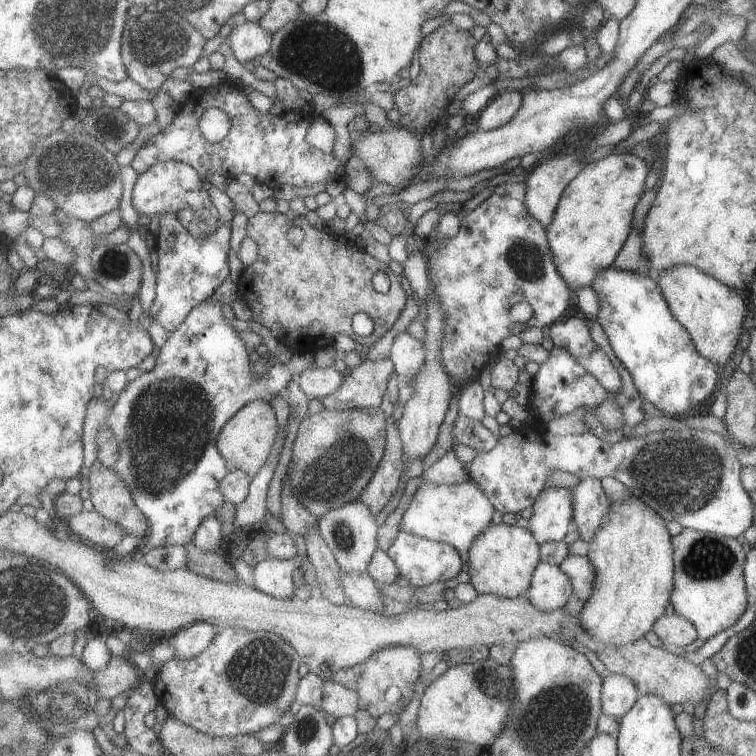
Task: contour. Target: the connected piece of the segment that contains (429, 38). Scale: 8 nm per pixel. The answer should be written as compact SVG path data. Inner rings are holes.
M453 24L440 25L423 38L417 54L420 64L418 76L406 88L393 94L394 108L402 114L398 125L422 133L434 124L437 117L445 112L459 88L479 73L473 56L475 43L468 30L455 28Z

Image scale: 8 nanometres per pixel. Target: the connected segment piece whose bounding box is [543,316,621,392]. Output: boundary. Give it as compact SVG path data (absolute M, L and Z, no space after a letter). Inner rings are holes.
M571 316L565 322L553 322L543 334L551 338L555 347L565 348L607 392L619 392L621 378L590 335L589 323L590 320Z

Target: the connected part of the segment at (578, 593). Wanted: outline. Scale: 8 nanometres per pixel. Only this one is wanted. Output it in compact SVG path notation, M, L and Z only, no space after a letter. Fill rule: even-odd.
M567 554L567 558L558 567L569 578L573 596L579 598L581 602L589 600L596 572L593 572L593 566L586 555Z

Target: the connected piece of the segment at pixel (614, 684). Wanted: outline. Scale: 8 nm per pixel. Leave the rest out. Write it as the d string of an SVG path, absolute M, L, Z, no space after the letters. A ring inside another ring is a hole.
M610 673L602 679L600 690L601 713L614 719L621 718L638 697L637 688L625 675Z

